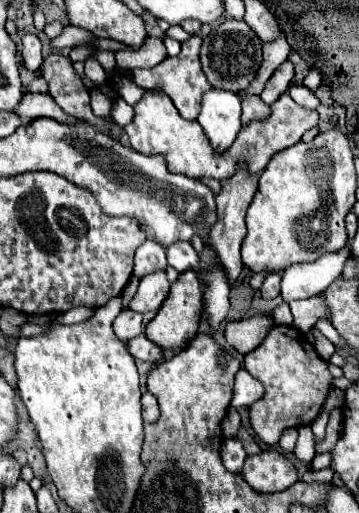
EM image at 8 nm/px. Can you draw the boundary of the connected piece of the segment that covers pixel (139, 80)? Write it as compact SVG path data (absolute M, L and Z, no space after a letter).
M191 36L181 44L181 52L177 56L167 56L163 62L149 70L133 70L133 80L137 86L143 90L163 90L173 104L179 108L179 114L185 120L197 120L199 110L201 110L201 98L207 90L211 90L211 84L207 82L203 70L201 70L201 60L199 60L199 48L201 48L201 36Z

